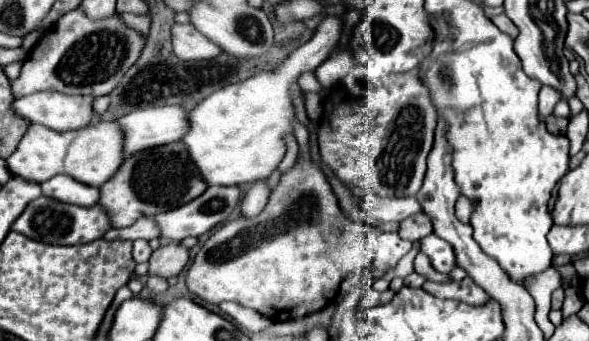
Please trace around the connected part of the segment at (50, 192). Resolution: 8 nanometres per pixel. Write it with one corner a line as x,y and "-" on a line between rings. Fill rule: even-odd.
54,176
42,182
42,194
46,198
52,198
64,204
76,204
76,206
94,206
100,196
98,188
80,184
70,176

